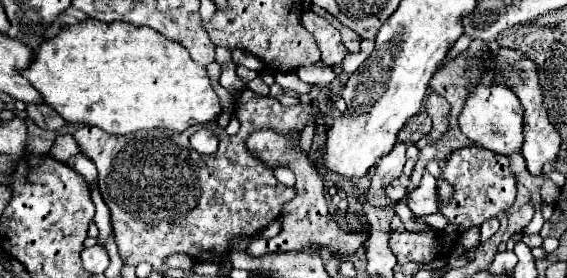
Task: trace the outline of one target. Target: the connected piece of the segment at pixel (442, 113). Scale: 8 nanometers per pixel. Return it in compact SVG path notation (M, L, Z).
M430 92L430 94L426 96L426 100L424 100L424 110L426 110L426 114L432 118L434 124L432 124L432 132L418 144L418 148L420 148L422 144L436 142L436 140L442 136L442 132L448 130L448 112L450 112L450 106L448 106L446 98L442 98L442 96L436 94L436 92Z

